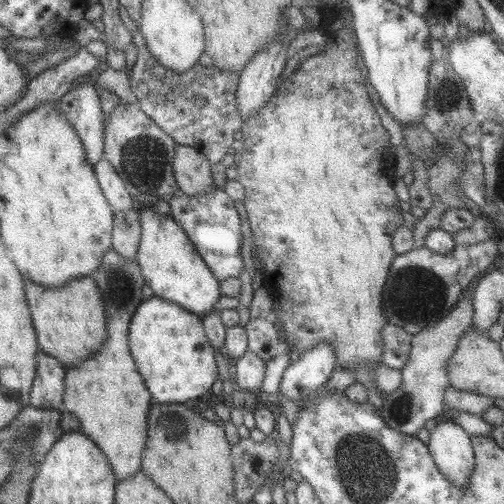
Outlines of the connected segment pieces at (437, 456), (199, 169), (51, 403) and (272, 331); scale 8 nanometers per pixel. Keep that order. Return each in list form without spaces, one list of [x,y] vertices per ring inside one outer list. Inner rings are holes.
[[[452,419],[439,421],[429,432],[427,448],[447,481],[463,487],[475,468],[470,436]]]
[[[176,145],[175,156],[172,164],[176,186],[179,190],[190,197],[199,197],[203,193],[213,191],[213,182],[211,180],[211,163],[205,159],[198,149],[192,146]]]
[[[38,350],[35,376],[28,404],[40,409],[63,407],[64,376],[66,369],[57,359]]]
[[[270,317],[249,319],[244,326],[247,349],[261,360],[266,361],[281,354],[284,346],[277,336],[277,329]]]

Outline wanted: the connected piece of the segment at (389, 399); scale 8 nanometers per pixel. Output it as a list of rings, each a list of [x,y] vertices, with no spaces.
[[[465,288],[451,312],[443,316],[435,326],[411,336],[411,349],[406,366],[399,370],[401,384],[393,392],[384,395],[384,404],[378,410],[389,428],[415,436],[425,422],[435,419],[444,410],[443,391],[450,386],[444,367],[447,358],[454,352],[459,337],[472,322],[474,312],[471,291],[470,288]]]

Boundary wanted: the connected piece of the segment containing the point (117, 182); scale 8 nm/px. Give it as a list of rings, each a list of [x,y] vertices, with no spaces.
[[[105,158],[99,159],[93,164],[93,173],[97,179],[97,184],[103,193],[107,203],[111,205],[112,212],[124,212],[135,208],[131,195],[123,187],[121,177],[115,173],[113,165]]]

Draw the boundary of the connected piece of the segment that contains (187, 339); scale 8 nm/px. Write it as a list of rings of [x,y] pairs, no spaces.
[[[153,295],[139,303],[129,322],[129,351],[153,402],[193,404],[211,388],[217,378],[217,367],[197,315]]]

